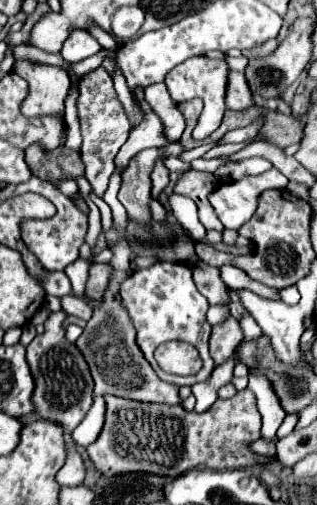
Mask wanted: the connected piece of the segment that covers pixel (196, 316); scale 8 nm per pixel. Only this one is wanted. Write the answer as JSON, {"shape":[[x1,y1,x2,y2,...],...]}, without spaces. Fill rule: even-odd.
{"shape":[[157,263,149,269,141,269,135,271,121,289,121,295,125,299,125,307,133,319,133,325,137,329,137,343,141,347,141,351,145,353,145,357,149,359,151,367,155,369,155,373,167,381,167,383,175,383,175,385,195,385,201,381,207,381,211,371,215,369,215,363,209,355,209,333,211,333,211,325,205,319,205,313,209,309,207,299,197,291,193,277,191,277,191,269,183,263],[165,341,187,341,191,345,195,345,201,353,203,359,203,367,199,373,189,375,189,377,179,377,179,375,171,375,165,373,157,361,153,359,153,351,155,347,159,347]]}

